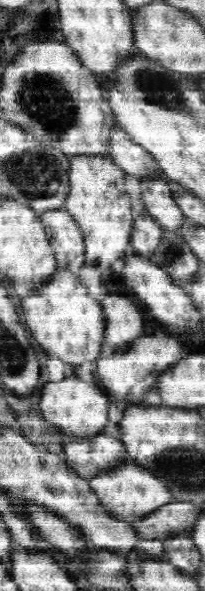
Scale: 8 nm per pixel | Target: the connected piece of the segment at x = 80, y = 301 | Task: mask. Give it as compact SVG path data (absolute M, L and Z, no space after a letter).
M57 271L50 283L41 290L27 293L29 295L21 301L22 316L25 317L31 337L34 337L35 345L41 345L41 351L72 366L101 357L102 337L106 331L102 305L89 295L78 273Z

